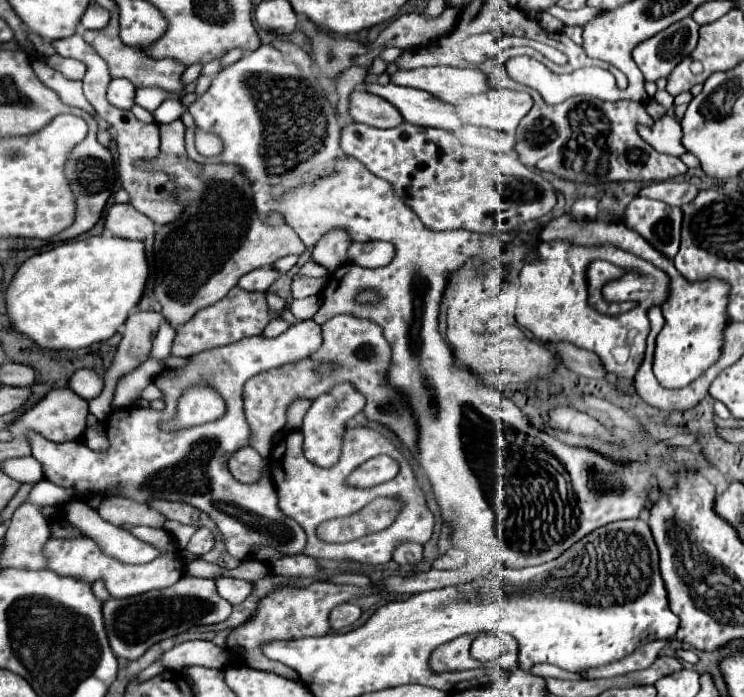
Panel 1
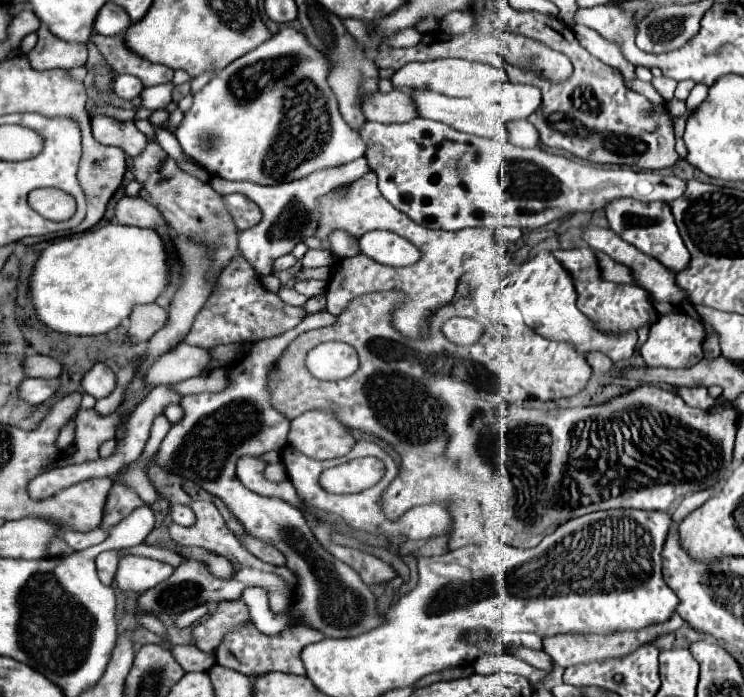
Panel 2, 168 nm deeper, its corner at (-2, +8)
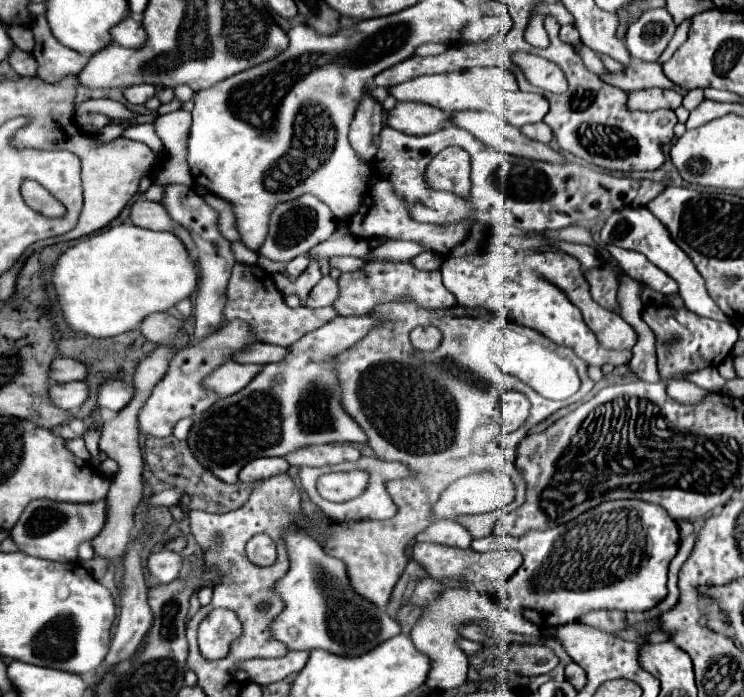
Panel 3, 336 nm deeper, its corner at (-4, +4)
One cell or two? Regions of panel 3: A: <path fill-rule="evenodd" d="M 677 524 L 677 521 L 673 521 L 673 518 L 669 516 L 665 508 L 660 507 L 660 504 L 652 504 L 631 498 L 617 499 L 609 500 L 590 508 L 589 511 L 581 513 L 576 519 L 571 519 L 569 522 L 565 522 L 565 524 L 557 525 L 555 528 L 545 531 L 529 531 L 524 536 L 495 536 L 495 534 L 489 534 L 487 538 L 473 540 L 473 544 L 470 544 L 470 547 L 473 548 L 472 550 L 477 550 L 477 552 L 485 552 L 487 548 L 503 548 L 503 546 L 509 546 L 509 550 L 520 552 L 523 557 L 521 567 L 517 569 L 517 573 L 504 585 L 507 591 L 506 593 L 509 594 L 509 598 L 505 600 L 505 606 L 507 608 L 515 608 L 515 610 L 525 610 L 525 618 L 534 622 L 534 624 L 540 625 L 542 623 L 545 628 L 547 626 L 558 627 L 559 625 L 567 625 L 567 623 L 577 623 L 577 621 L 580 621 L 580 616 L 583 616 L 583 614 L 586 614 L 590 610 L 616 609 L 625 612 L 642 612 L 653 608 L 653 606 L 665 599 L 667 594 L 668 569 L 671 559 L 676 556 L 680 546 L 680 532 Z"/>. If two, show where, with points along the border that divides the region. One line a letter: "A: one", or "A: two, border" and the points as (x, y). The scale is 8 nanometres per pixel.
A: one

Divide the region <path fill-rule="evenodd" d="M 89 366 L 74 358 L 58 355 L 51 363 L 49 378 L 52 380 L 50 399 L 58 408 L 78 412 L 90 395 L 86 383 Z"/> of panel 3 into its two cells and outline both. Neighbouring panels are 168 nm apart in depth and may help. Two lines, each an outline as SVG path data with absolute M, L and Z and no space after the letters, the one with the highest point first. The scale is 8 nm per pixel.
M58 355L51 363L49 378L52 383L67 383L73 381L86 381L89 366L78 362L74 358Z
M86 381L52 383L50 399L58 408L78 412L90 395L90 387Z

